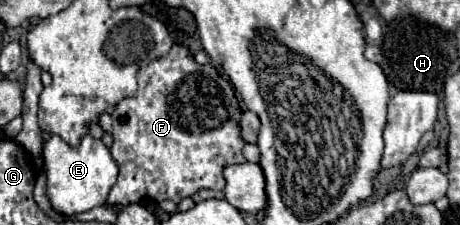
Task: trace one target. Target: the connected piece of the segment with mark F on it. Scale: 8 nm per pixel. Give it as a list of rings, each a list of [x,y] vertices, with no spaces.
[[[174,44],[168,56],[152,60],[146,68],[138,70],[136,96],[120,100],[116,104],[116,110],[112,112],[114,144],[110,152],[118,162],[120,174],[118,182],[108,194],[108,204],[126,206],[132,202],[140,202],[142,198],[152,198],[156,202],[172,200],[178,204],[180,200],[196,194],[202,188],[222,190],[222,168],[228,164],[244,162],[240,114],[240,104],[228,78],[220,74],[214,64],[196,64],[188,48],[184,48],[182,44]]]

